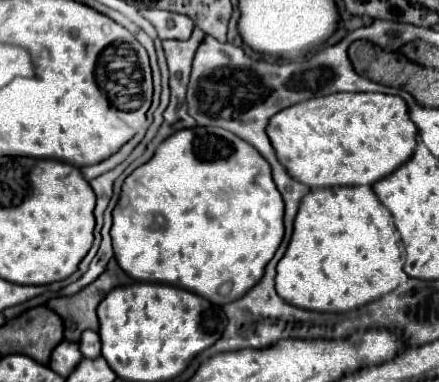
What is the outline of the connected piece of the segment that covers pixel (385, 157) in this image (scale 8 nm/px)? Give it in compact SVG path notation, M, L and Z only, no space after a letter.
M339 92L311 98L285 108L283 112L277 112L267 126L267 136L271 140L271 146L275 148L277 160L287 168L291 178L307 184L309 188L375 184L383 176L389 176L403 162L407 162L407 156L411 156L415 150L415 134L417 126L411 122L405 102L399 110L399 102L397 106L395 102L385 102L383 93Z

